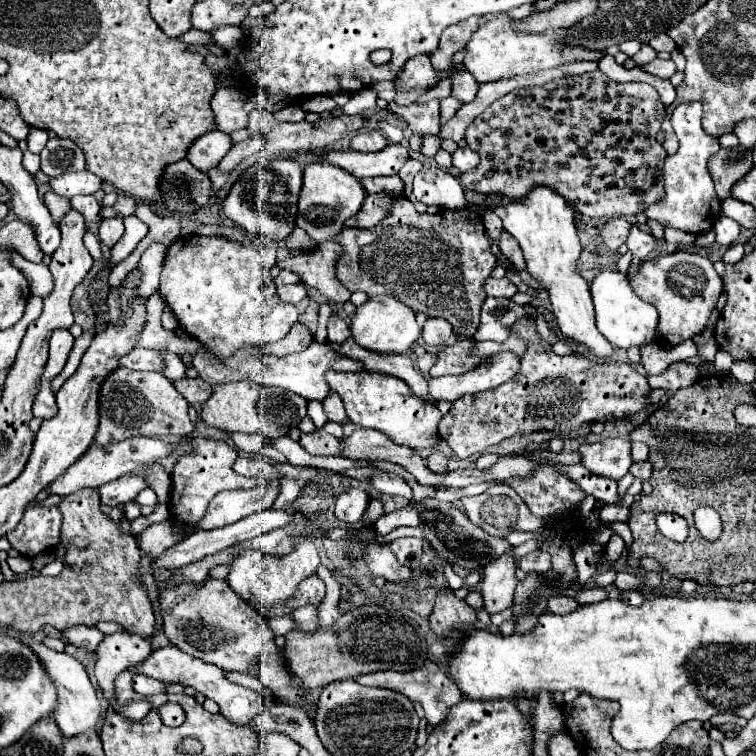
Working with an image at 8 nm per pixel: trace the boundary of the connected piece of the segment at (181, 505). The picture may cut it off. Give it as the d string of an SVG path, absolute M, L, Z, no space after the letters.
M194 438L196 452L186 454L178 460L178 464L172 470L172 494L170 494L170 514L180 526L188 526L186 530L192 530L192 526L198 524L203 518L210 500L222 492L222 490L234 490L234 488L256 488L262 486L258 478L246 478L238 476L232 466L238 458L238 454L232 452L232 448L222 440L206 440L206 438Z

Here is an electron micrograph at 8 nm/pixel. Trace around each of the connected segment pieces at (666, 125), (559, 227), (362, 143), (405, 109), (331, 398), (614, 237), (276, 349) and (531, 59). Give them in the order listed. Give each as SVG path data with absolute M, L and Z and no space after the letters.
M668 110L668 114L666 114L666 118L664 118L664 122L662 122L662 130L664 130L664 150L668 152L668 154L674 154L676 150L678 150L678 140L676 140L676 134L674 134L674 130L672 130L672 124L670 124L670 112L672 110Z
M540 188L532 190L526 198L512 202L510 206L496 208L494 212L502 218L504 230L510 232L520 244L528 274L546 288L552 310L560 320L558 328L562 330L562 334L570 340L584 344L594 358L610 358L612 346L594 324L594 306L588 282L580 274L576 274L580 240L574 228L574 212L566 204L566 200L558 196L552 188Z
M364 130L352 136L350 148L356 152L378 152L388 146L388 140L378 130Z
M430 100L424 104L410 104L398 106L390 102L390 112L398 112L410 124L410 130L424 136L424 134L438 134L440 132L440 100Z
M328 394L328 396L322 400L322 404L324 404L324 414L328 416L328 420L338 422L338 424L348 422L348 416L346 416L346 412L344 412L344 404L342 404L342 400L340 400L336 394Z
M614 218L614 220L610 220L602 228L602 238L606 240L608 250L616 252L626 242L626 238L630 234L630 228L632 228L632 222L628 222L626 218Z
M296 322L294 328L290 328L290 332L280 342L264 346L262 352L274 354L274 356L288 356L294 352L302 352L310 342L312 342L312 334L310 334L308 326Z
M492 18L484 26L478 28L478 32L470 38L466 46L466 58L464 66L466 70L480 82L496 82L502 78L514 78L514 76L526 76L548 68L566 66L572 62L598 62L604 52L602 50L584 50L582 46L568 44L570 28L548 28L546 32L534 34L534 32L518 32L512 28L514 20L510 18Z

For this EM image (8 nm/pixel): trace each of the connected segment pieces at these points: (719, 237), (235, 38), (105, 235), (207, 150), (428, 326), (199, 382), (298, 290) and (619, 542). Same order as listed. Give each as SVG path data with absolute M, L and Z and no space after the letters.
M720 216L718 222L714 224L714 232L716 232L716 242L720 246L732 246L738 240L740 226L734 220L730 220L726 216Z
M226 26L226 28L218 28L210 32L212 38L216 40L216 44L222 50L230 50L234 46L238 46L238 42L242 40L242 30L238 26Z
M108 218L108 220L102 220L100 222L100 230L98 230L98 240L112 248L124 234L124 224L120 218Z
M212 130L206 136L200 136L198 140L194 140L194 144L190 146L190 152L188 152L188 160L200 172L206 174L210 168L214 168L226 156L226 152L230 148L232 148L230 134Z
M428 318L422 328L422 338L430 346L442 346L452 336L452 326L442 318Z
M200 376L176 380L174 386L178 392L182 392L182 396L188 400L188 404L202 404L210 398L210 392L212 392L212 386L206 384Z
M288 284L288 286L280 286L278 288L278 296L284 300L284 302L288 302L288 304L300 304L308 294L306 294L306 288L304 288L304 284Z
M617 534L612 535L609 542L606 544L604 560L611 565L622 556L624 547L624 540Z

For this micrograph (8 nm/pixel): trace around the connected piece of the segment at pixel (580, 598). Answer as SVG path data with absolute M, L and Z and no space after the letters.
M584 588L584 590L580 590L580 592L574 596L574 600L576 600L578 604L600 602L600 600L606 600L606 598L610 598L610 592L608 592L606 588Z

